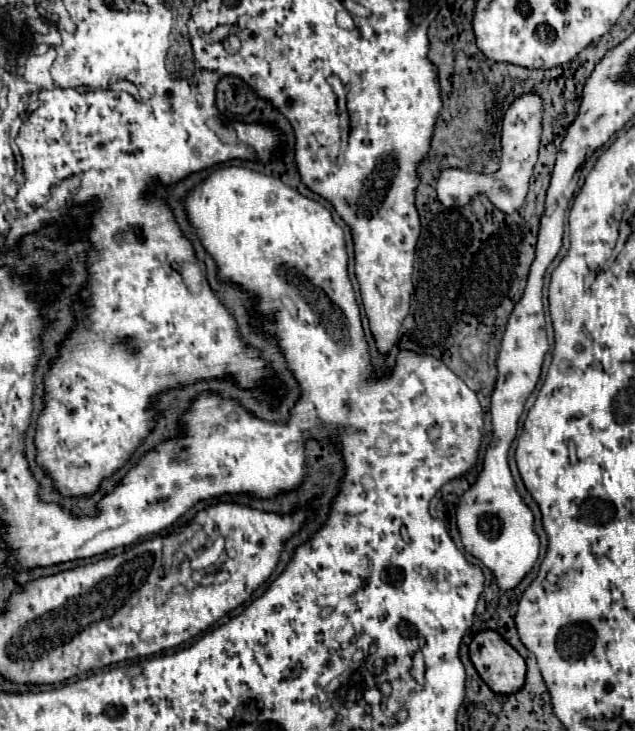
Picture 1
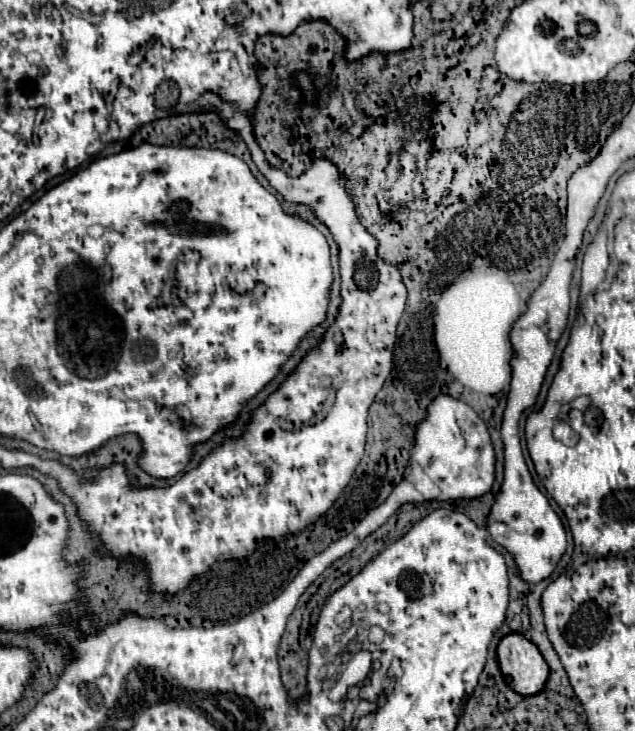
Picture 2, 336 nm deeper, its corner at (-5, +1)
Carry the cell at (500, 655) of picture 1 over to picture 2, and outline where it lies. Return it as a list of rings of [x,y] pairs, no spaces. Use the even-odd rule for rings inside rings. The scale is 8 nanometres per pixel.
[[[508,634],[498,644],[498,664],[510,684],[522,696],[538,694],[548,680],[548,664],[540,650],[522,634]]]

